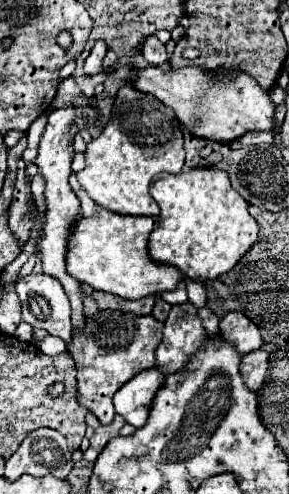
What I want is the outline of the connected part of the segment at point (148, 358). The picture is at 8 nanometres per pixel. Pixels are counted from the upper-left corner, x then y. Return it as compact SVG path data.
M99 311L93 319L87 319L81 333L73 333L69 351L77 369L79 401L97 415L101 425L109 425L113 421L113 393L137 373L155 367L155 351L161 343L163 327L165 323L151 315L139 317L133 313Z

